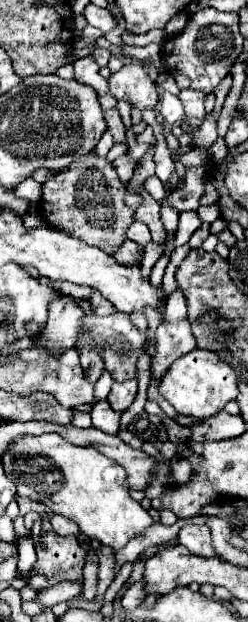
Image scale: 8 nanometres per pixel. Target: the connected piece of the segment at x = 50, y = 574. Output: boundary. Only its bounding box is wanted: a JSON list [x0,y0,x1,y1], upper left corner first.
[33,520,85,584]

